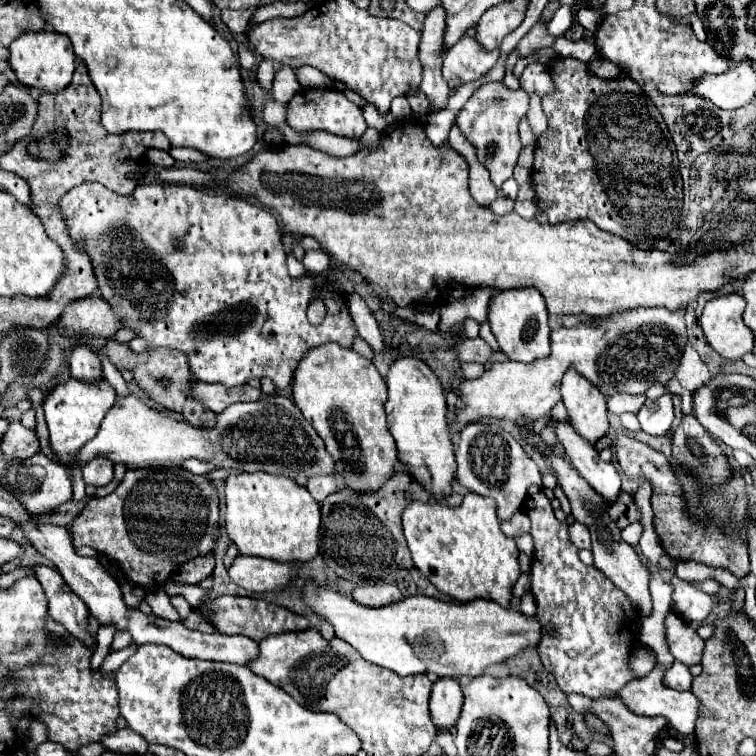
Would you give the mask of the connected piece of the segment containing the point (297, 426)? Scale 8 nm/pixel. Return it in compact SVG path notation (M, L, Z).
M128 395L112 405L100 431L80 449L76 461L86 463L96 455L136 468L181 466L186 459L198 459L216 465L216 469L264 471L292 479L298 475L306 475L308 479L316 475L336 475L336 463L312 423L300 415L292 399L282 395L230 405L216 415L214 427L192 427L188 421L176 419L164 409L148 407L136 395Z

